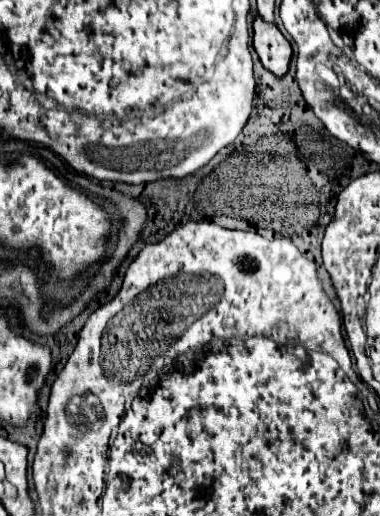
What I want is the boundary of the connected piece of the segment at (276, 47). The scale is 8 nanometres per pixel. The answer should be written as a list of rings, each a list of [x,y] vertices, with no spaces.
[[[261,16],[253,20],[253,46],[267,70],[271,70],[279,78],[287,74],[291,60],[291,44],[275,24],[263,22]]]

